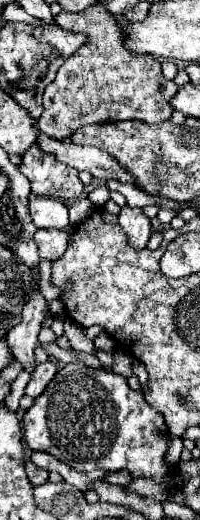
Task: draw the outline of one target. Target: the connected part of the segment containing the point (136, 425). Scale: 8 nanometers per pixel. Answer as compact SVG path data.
M66 364L62 366L54 380L46 386L46 390L36 398L34 406L26 410L24 418L24 442L34 452L48 452L72 470L78 472L92 472L92 470L106 470L118 472L126 470L132 478L154 478L158 484L166 484L168 490L176 488L176 470L166 462L166 442L168 426L160 412L156 412L146 400L142 392L134 392L124 376L118 376L108 370L94 370L84 364Z

